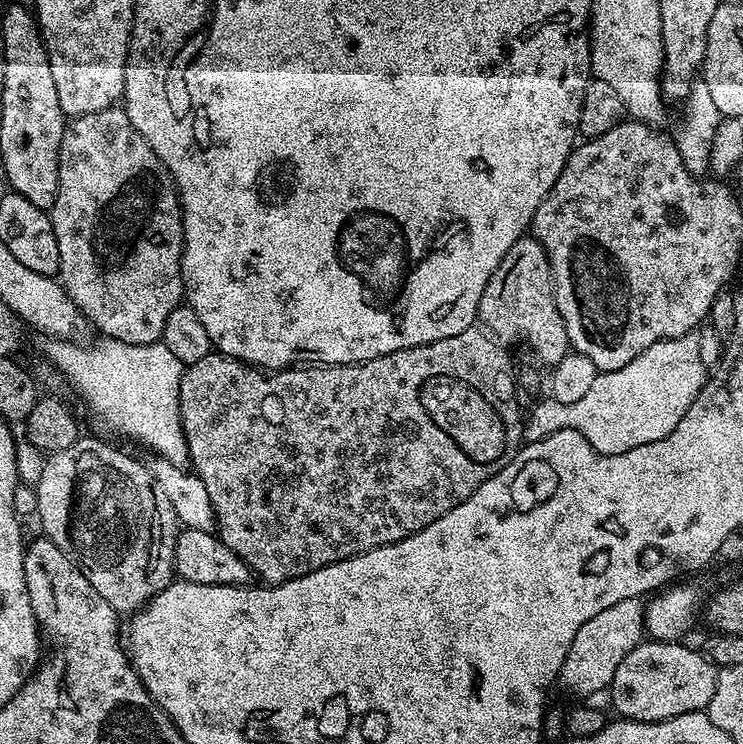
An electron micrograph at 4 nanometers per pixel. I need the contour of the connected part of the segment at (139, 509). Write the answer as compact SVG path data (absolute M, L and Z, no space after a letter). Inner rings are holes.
M87 436L76 440L74 446L66 446L66 450L51 453L45 459L48 461L41 466L40 481L36 484L36 516L40 519L39 531L52 540L54 546L58 546L58 550L62 550L62 554L66 554L76 563L78 570L82 570L82 574L86 574L86 582L90 582L90 586L94 586L94 590L98 590L98 594L102 594L102 598L106 598L106 602L110 602L110 606L117 614L124 614L124 612L135 614L145 604L151 602L159 592L166 590L166 586L174 579L178 535L178 521L174 514L174 506L170 506L170 498L166 498L166 494L162 494L162 490L158 490L152 473L143 463L139 464L134 457L127 456L122 449L115 448L114 445L107 444L104 440L95 440L94 437Z

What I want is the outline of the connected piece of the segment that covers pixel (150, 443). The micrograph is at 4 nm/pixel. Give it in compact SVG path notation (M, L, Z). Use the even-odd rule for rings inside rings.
M55 338L47 341L44 352L52 359L52 364L72 383L72 388L88 403L88 408L96 416L101 416L120 436L129 436L140 444L145 444L152 454L166 458L181 466L189 463L188 447L180 422L180 399L178 390L182 382L185 365L166 350L162 342L155 344L131 344L107 338L97 339L97 344L83 348L83 343Z

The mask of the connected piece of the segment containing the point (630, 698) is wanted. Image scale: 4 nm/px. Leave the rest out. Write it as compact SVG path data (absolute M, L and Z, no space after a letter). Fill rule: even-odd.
M649 639L622 658L622 666L614 670L610 685L617 717L649 724L707 709L710 698L714 698L718 669L703 651L695 652L686 645L684 642Z

